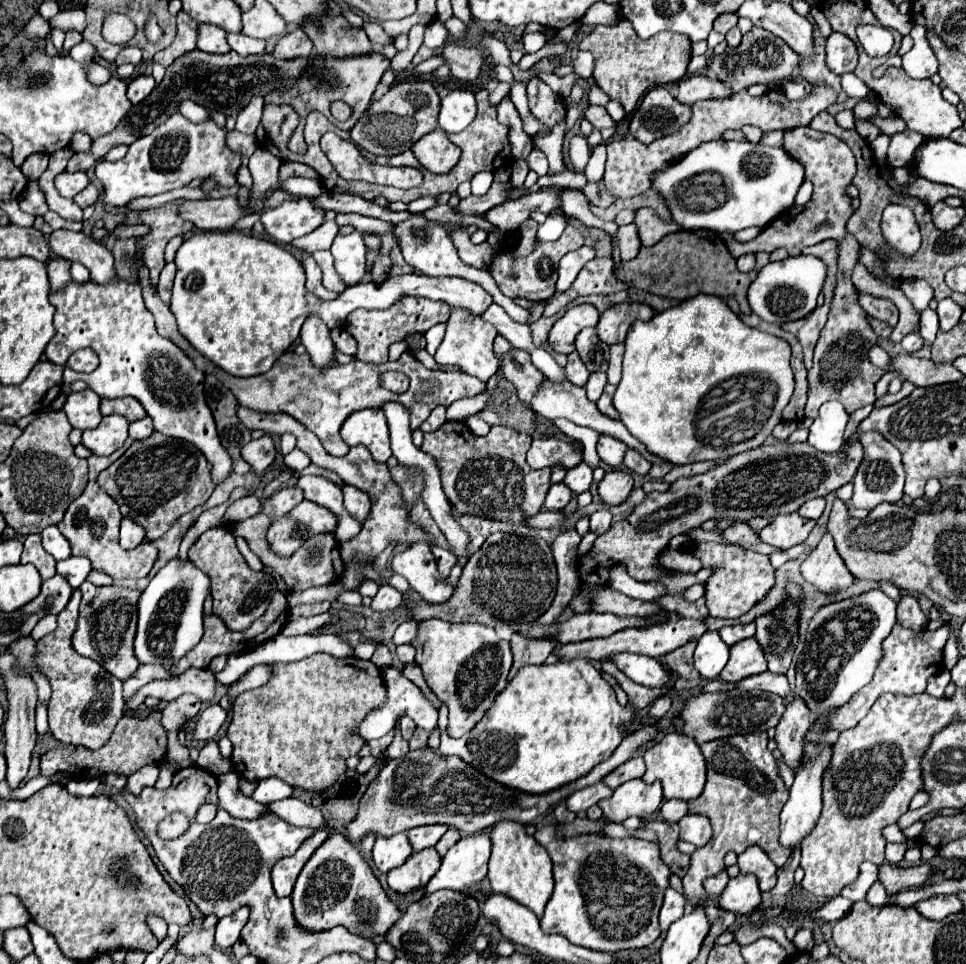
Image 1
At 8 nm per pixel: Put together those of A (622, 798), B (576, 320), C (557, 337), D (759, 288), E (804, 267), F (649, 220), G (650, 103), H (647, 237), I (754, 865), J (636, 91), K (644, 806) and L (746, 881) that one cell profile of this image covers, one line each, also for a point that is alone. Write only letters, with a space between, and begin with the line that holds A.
A K
B C
D E
F H
G
I
J
L

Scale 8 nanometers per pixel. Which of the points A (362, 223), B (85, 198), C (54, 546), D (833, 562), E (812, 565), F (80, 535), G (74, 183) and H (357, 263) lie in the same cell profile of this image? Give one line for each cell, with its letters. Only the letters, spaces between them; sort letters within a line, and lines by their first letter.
A
B
C
D E
F
G
H

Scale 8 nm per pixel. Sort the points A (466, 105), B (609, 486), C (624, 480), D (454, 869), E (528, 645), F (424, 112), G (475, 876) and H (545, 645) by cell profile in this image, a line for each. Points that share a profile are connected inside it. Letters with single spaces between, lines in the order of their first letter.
A
B C
D G
E H
F

